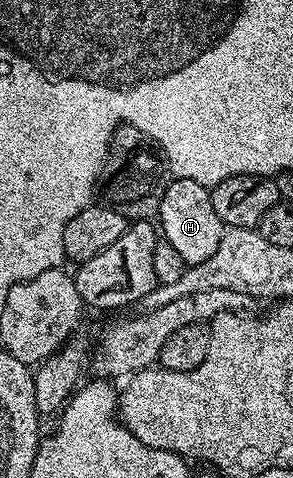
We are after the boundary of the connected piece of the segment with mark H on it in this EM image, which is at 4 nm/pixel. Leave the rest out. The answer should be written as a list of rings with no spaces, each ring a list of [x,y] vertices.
[[[174,177],[167,180],[156,221],[160,226],[161,236],[168,243],[172,243],[172,248],[184,258],[186,266],[200,264],[211,258],[224,232],[220,215],[216,215],[215,209],[212,208],[210,189],[196,183],[196,179]]]

